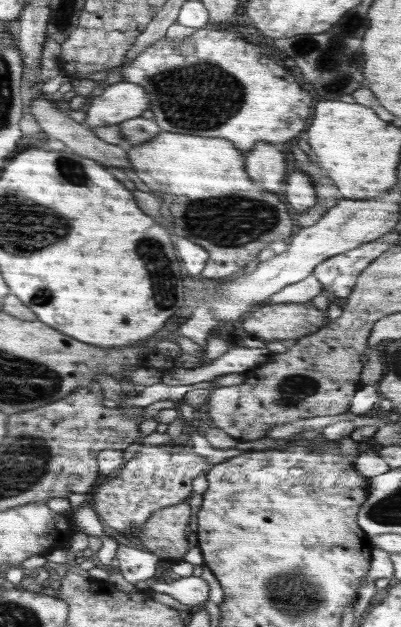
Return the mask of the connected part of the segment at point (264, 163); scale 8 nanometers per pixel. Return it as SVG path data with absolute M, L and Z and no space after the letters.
M261 141L256 149L247 151L246 173L253 184L259 185L266 192L283 192L286 183L286 155L276 144Z

